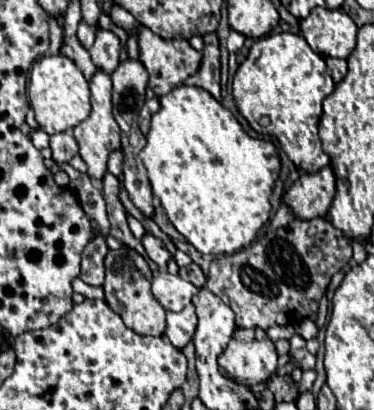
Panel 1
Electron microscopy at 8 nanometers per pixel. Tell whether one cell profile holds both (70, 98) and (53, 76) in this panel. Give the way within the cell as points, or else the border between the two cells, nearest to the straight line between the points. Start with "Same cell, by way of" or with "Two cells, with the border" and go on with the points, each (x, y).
Same cell, by way of (61, 85)

